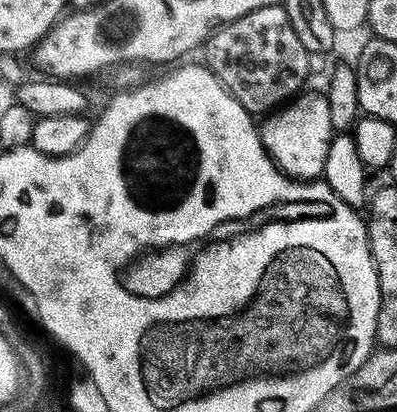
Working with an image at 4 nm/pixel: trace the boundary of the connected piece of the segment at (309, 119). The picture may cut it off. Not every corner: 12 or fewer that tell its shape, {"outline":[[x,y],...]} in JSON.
{"outline":[[326,94],[270,112],[259,136],[291,178],[323,173],[335,134]]}

